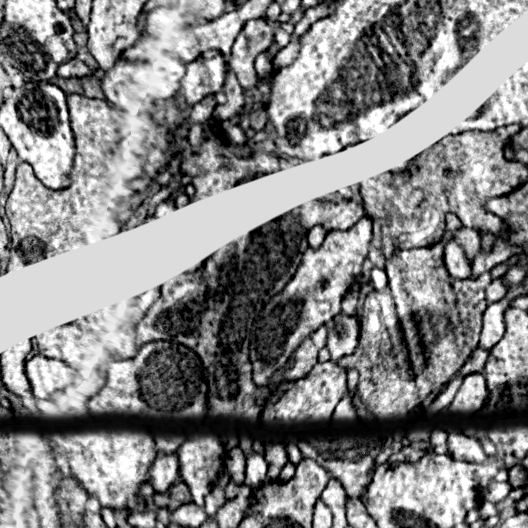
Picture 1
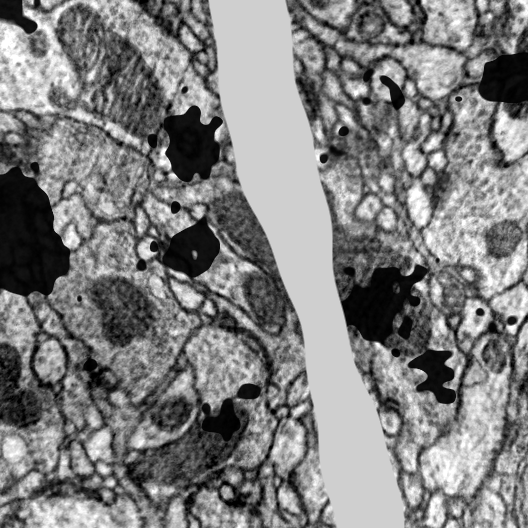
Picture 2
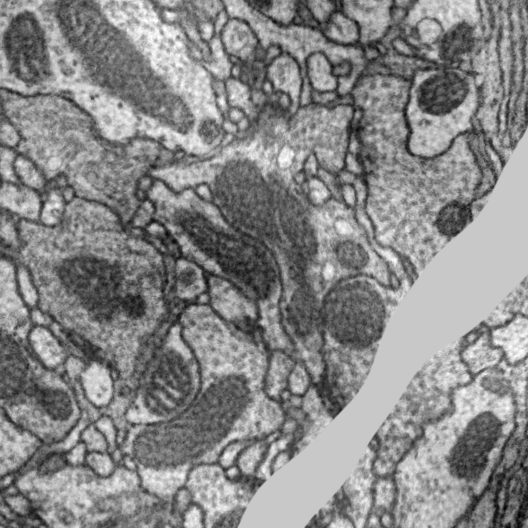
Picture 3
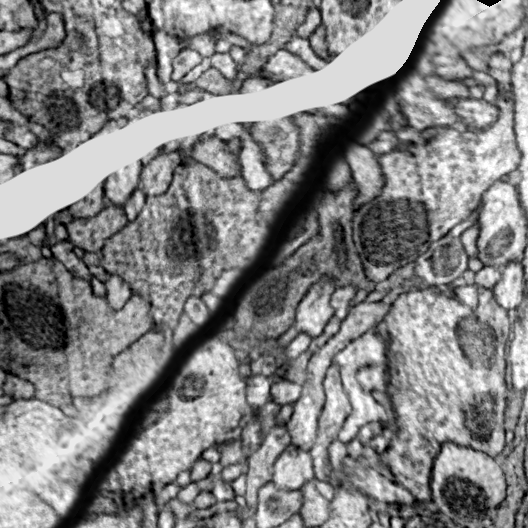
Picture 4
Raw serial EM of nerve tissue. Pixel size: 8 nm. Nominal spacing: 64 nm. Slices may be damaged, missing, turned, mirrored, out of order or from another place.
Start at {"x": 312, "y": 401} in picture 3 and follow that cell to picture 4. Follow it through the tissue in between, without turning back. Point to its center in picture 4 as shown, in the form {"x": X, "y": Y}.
{"x": 420, "y": 106}

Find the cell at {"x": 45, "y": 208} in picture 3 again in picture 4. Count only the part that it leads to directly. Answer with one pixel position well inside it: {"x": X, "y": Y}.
{"x": 118, "y": 293}

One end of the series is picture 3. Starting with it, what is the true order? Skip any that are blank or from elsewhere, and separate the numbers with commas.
3, 1, 2, 4

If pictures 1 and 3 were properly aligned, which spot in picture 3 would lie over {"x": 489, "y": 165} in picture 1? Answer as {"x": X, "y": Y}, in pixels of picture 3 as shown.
{"x": 23, "y": 124}

